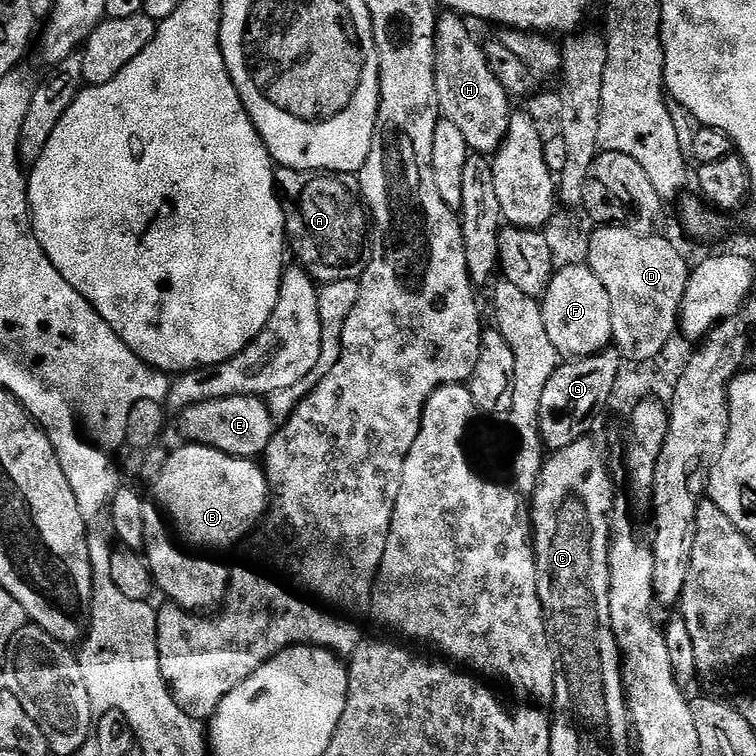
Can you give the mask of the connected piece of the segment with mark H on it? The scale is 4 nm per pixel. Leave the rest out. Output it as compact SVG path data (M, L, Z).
M445 11L436 21L436 89L438 90L438 102L443 119L454 122L454 126L458 126L458 130L462 130L469 149L481 156L491 157L503 146L514 108L513 105L508 105L510 95L503 88L498 78L494 76L490 63L487 62L484 44L472 37L468 24L469 21L465 17L450 11Z

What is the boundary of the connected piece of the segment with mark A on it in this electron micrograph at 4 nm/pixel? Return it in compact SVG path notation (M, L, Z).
M277 167L274 179L282 193L284 231L290 252L321 285L339 280L359 280L364 275L366 245L370 240L370 213L360 195L360 185L351 175L338 172L303 172Z

